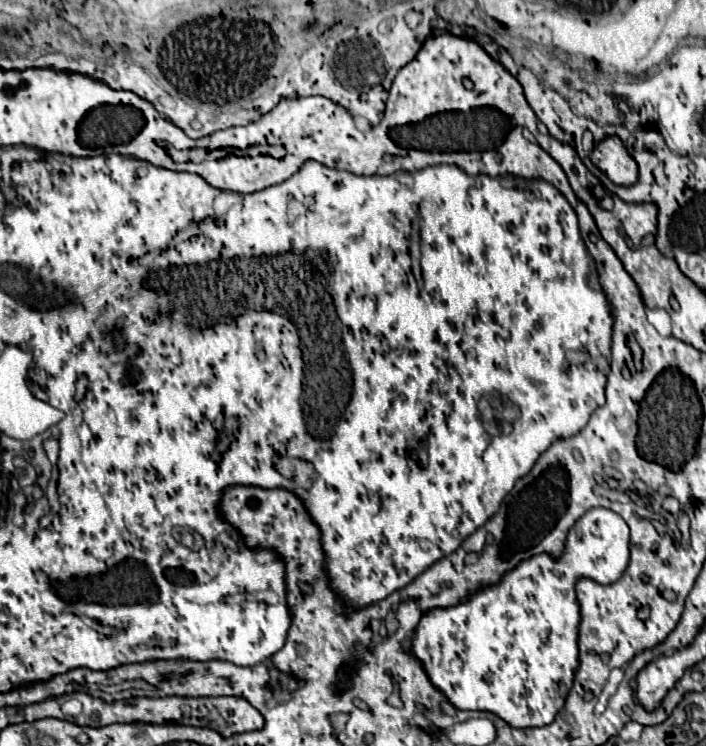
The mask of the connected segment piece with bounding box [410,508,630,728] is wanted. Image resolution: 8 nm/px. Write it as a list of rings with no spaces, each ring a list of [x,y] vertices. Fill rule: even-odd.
[[[590,508],[570,528],[560,558],[550,558],[548,554],[544,554],[542,566],[542,562],[538,562],[540,556],[536,556],[534,562],[528,560],[528,564],[524,562],[510,570],[510,574],[506,574],[502,582],[476,590],[460,606],[430,610],[430,614],[422,614],[422,622],[418,622],[418,630],[414,630],[414,642],[410,642],[410,654],[426,664],[430,684],[436,690],[442,690],[446,700],[456,710],[492,712],[514,728],[546,726],[564,706],[574,682],[574,672],[580,664],[580,606],[576,598],[576,582],[582,578],[590,578],[598,584],[612,584],[626,570],[629,558],[630,530],[622,516],[608,508]]]

